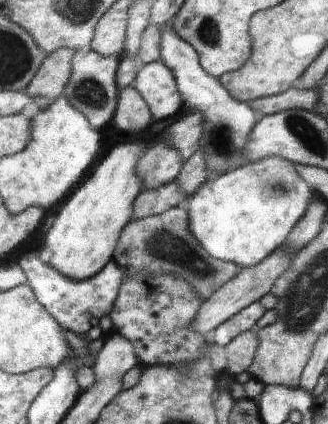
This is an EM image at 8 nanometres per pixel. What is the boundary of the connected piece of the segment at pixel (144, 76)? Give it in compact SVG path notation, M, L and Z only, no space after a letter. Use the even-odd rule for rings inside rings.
M161 59L140 67L133 86L147 102L153 121L171 117L183 105L176 78Z

